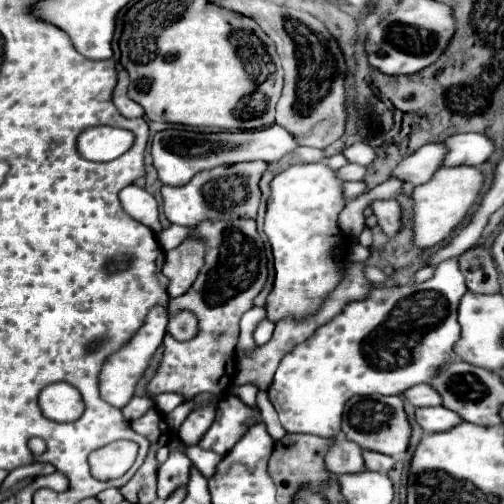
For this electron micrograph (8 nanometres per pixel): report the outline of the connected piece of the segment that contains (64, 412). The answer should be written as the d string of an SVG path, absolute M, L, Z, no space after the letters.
M52 384L40 392L40 408L50 420L70 422L84 412L84 402L70 384Z

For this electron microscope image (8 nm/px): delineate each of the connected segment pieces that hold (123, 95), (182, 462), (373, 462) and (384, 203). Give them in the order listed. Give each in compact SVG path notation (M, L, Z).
M122 70L118 74L116 88L114 88L114 104L126 118L142 118L144 116L144 108L140 108L140 104L136 104L134 100L128 98L129 84L129 74L126 74L126 70Z
M178 438L168 444L170 458L158 470L158 498L166 500L176 488L186 486L190 478L191 462L186 458Z
M364 450L364 462L366 462L366 468L374 472L390 472L396 464L394 458L388 458L386 454L370 452L370 450Z
M378 200L372 204L374 214L378 216L378 224L388 236L396 236L402 228L402 208L400 204L392 200Z

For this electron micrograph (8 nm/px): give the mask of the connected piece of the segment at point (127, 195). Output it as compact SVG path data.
M132 184L132 186L126 186L122 192L120 192L120 202L124 206L124 210L138 222L142 222L144 226L152 228L156 236L160 236L160 218L158 218L158 204L156 204L156 198L146 192L144 188Z

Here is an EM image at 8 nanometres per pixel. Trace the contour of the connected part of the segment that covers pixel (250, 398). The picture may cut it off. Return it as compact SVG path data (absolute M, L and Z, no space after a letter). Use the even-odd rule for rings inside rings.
M245 384L242 386L236 386L233 388L233 393L239 397L244 403L249 406L257 407L256 396L258 393L258 388L254 384Z

